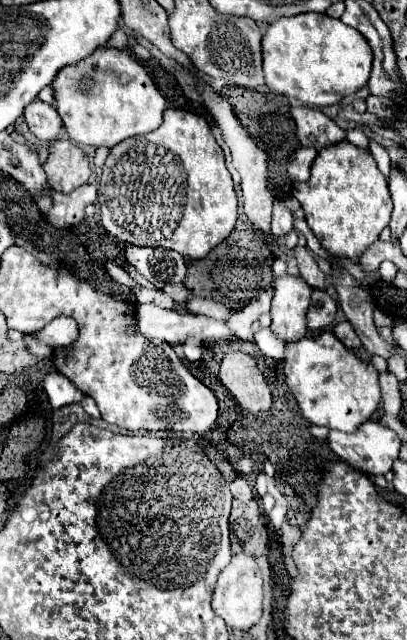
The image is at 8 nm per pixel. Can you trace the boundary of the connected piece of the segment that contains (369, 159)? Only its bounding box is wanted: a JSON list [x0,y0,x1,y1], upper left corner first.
[293,142,391,260]

